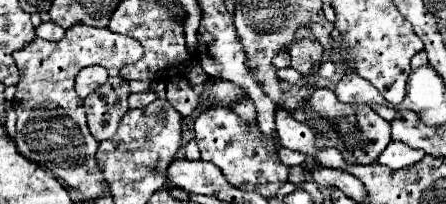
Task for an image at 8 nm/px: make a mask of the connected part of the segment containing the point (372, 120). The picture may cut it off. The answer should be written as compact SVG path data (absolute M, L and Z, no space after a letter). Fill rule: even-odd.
M356 106L358 124L363 132L362 144L354 150L358 163L368 165L374 163L382 150L390 144L390 122L378 116L372 108Z

